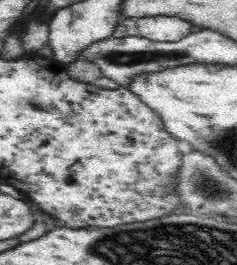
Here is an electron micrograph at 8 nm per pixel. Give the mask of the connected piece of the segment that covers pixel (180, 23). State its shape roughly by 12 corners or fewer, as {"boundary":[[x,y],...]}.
{"boundary":[[168,16],[134,18],[138,36],[172,41],[195,29]]}

